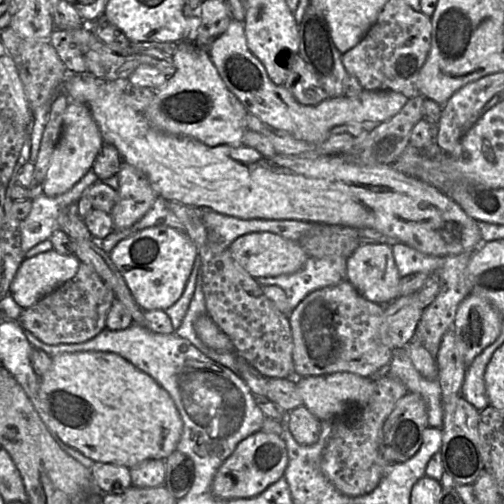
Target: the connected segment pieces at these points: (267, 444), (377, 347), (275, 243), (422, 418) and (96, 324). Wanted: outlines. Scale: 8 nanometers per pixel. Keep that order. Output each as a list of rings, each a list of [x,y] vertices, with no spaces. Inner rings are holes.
[[[257,431],[242,440],[232,455],[220,466],[212,482],[212,493],[219,499],[257,496],[283,476],[287,464],[285,441],[279,435]]]
[[[346,280],[308,294],[289,316],[295,373],[312,376],[347,372],[369,378],[389,364],[393,350],[380,337],[384,308],[367,300]]]
[[[270,232],[240,236],[230,244],[229,251],[234,260],[256,279],[292,274],[300,270],[309,258],[298,241]]]
[[[407,393],[398,400],[382,427],[379,452],[385,462],[400,464],[411,458],[419,450],[427,427],[423,398],[416,393]]]
[[[81,262],[76,275],[22,311],[19,324],[48,345],[78,344],[97,336],[106,328],[107,314],[115,300],[114,292],[101,277]]]

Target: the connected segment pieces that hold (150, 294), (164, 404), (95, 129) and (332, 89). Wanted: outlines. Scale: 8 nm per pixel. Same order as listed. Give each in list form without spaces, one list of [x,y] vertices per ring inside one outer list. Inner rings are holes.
[[[157,225],[122,239],[110,252],[136,303],[143,311],[166,310],[182,296],[191,275],[198,248],[188,235]]]
[[[100,351],[62,353],[52,358],[50,370],[39,379],[43,409],[53,421],[58,437],[95,462],[133,468],[149,459],[165,460],[177,450],[183,421],[175,402],[150,375],[122,356]]]
[[[70,102],[64,113],[60,140],[52,154],[46,174],[43,194],[48,197],[56,197],[72,189],[92,169],[103,144],[101,132],[88,105]]]
[[[309,4],[299,24],[298,32],[298,54],[311,66],[328,98],[342,96],[346,70],[342,63],[342,53],[333,42],[323,12]]]

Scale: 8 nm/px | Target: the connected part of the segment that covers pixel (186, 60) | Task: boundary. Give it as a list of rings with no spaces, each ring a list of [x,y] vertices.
[[[190,41],[179,42],[172,58],[175,73],[156,90],[154,100],[143,112],[148,122],[163,133],[191,138],[208,147],[242,145],[248,112],[226,87],[207,50]]]

